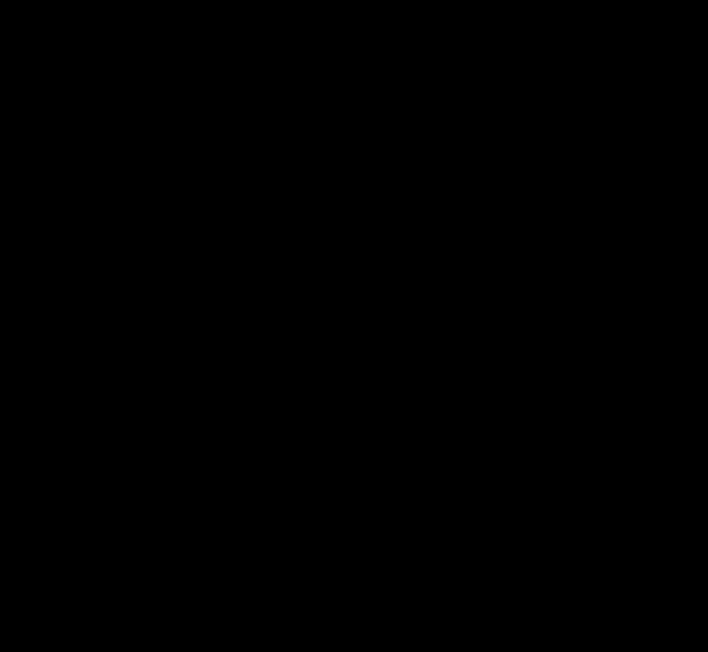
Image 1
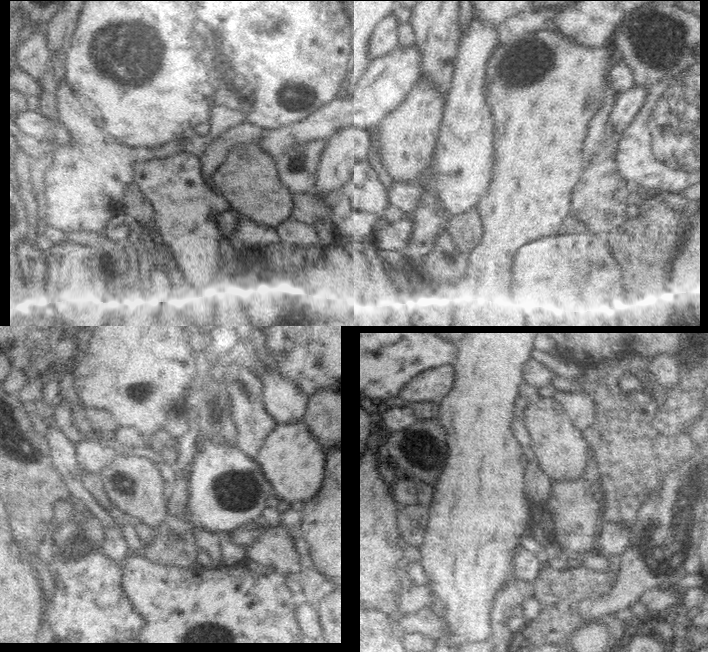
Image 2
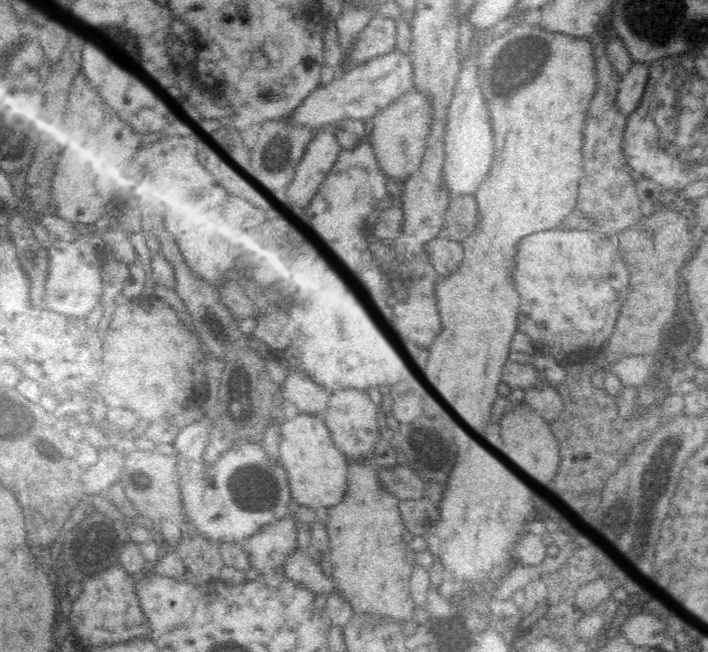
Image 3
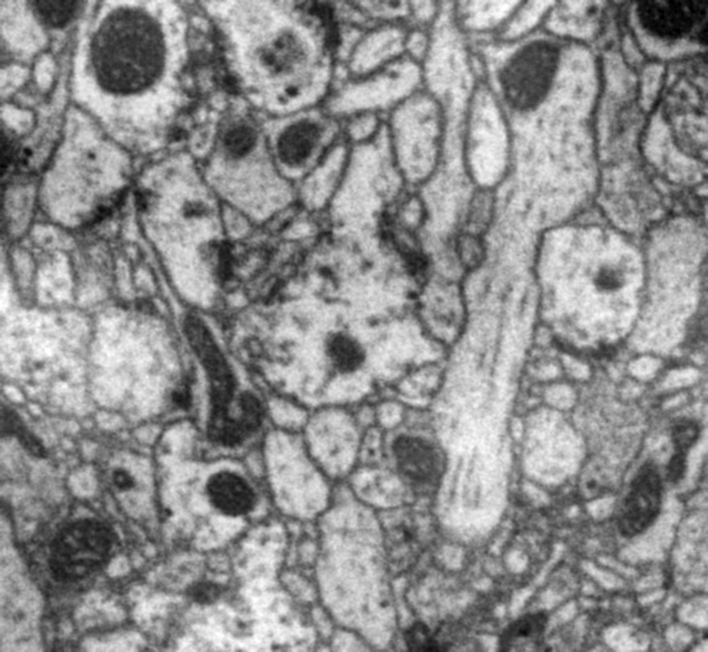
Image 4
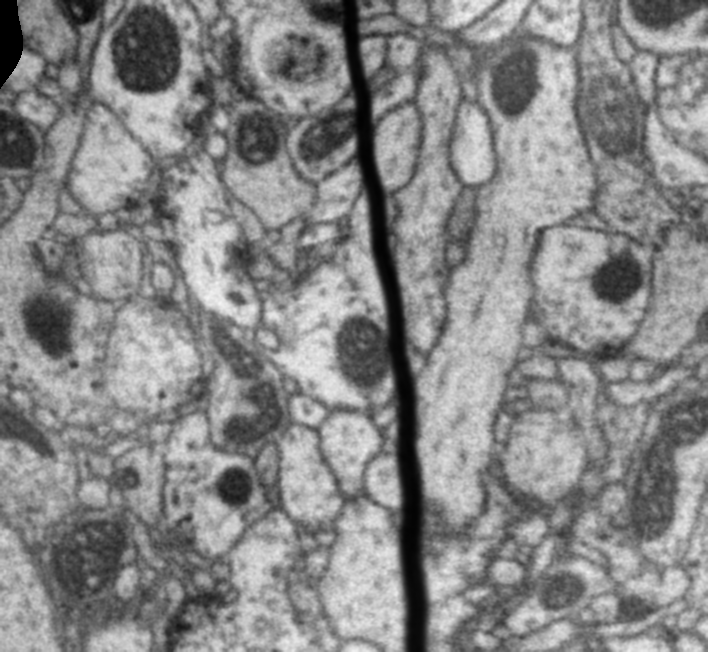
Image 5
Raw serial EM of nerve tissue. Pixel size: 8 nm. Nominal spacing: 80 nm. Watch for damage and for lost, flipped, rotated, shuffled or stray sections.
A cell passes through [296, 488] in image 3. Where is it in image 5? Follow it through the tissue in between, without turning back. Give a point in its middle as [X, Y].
[303, 486]

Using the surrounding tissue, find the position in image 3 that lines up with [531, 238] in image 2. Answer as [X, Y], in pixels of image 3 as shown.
[533, 228]

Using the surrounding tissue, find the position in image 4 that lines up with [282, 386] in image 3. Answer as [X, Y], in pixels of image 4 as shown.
[261, 395]

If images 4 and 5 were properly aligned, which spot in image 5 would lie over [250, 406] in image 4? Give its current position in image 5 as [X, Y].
[268, 394]

